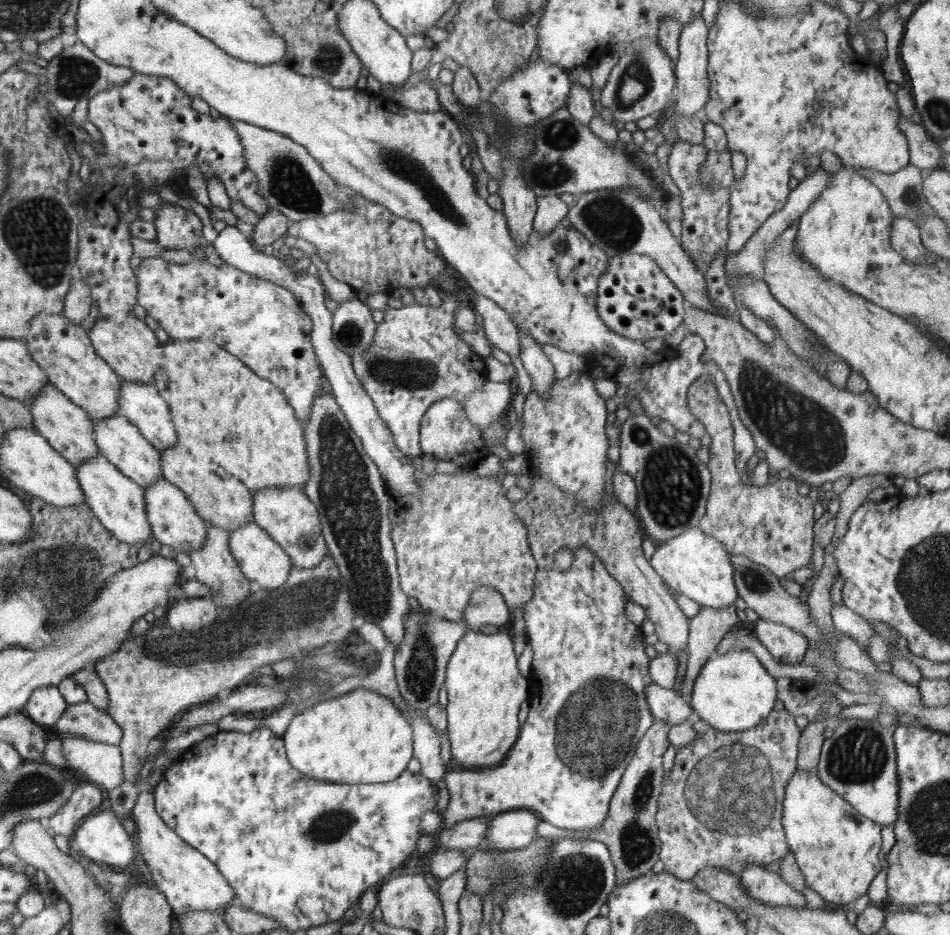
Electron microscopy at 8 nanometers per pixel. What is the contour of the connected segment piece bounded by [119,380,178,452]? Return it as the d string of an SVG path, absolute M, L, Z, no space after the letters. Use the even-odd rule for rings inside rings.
M122 380L120 409L119 414L137 425L142 436L160 452L177 443L177 432L170 418L172 412L154 384Z

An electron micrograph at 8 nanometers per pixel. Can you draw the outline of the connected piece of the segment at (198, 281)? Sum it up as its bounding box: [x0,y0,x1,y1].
[137,257,325,426]

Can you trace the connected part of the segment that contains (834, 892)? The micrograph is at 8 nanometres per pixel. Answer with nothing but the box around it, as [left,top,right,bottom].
[782,770,885,904]

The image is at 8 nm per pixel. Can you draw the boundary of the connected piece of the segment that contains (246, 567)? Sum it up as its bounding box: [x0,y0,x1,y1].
[229,523,294,590]

